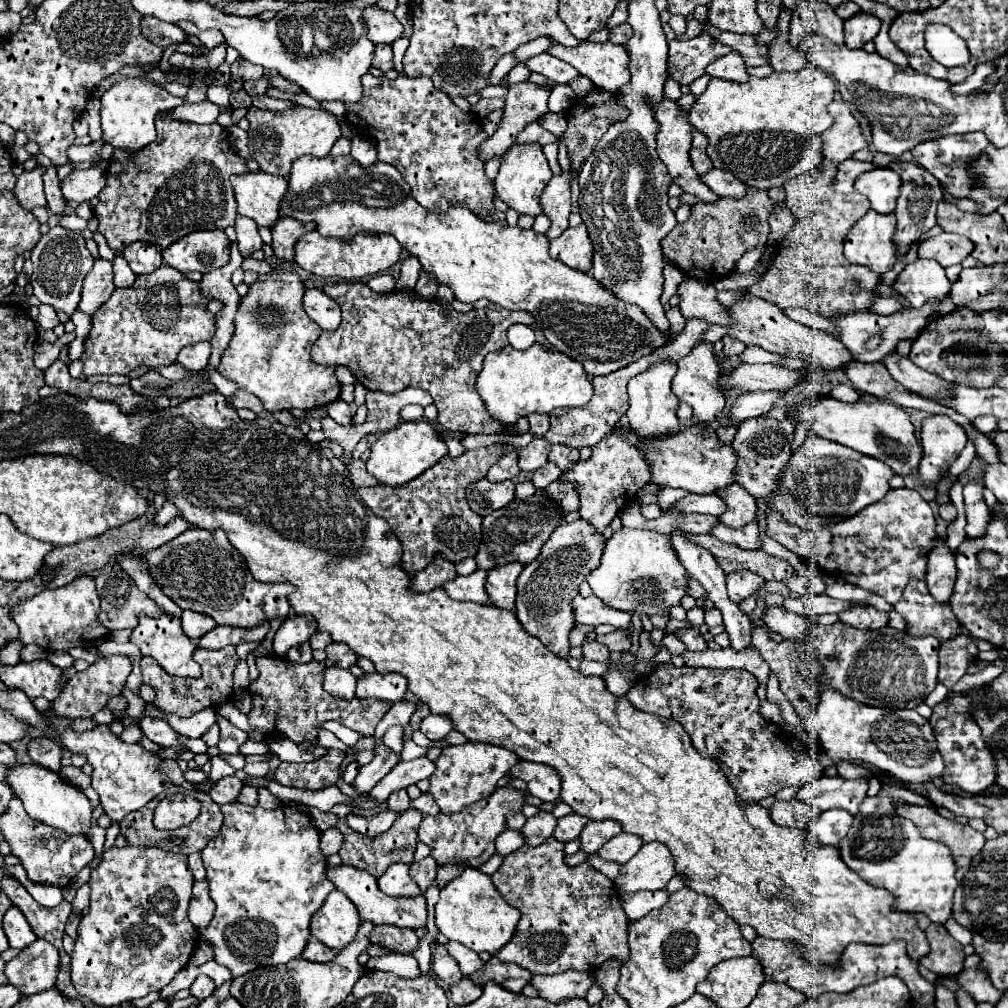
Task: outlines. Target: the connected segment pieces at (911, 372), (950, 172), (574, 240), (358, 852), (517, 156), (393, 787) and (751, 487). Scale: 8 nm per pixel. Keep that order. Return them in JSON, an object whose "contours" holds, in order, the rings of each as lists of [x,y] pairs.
{"contours":[[[[893,350],[893,354],[889,354],[889,358],[883,358],[881,362],[889,370],[889,374],[905,388],[921,392],[933,400],[945,400],[945,396],[947,396],[945,386],[949,386],[949,384],[943,378],[917,368],[909,358],[899,356],[897,350]]],[[[971,132],[971,134],[955,134],[955,136],[949,136],[949,138],[935,138],[935,140],[923,142],[921,146],[915,146],[911,150],[911,154],[913,154],[913,160],[917,164],[921,164],[925,170],[929,170],[951,196],[965,198],[965,194],[969,190],[973,190],[971,178],[969,178],[969,172],[967,172],[969,160],[975,158],[985,146],[989,146],[987,138],[979,132]]],[[[585,224],[577,228],[567,228],[559,238],[549,242],[551,258],[567,264],[573,270],[589,272],[593,258],[593,244],[589,240]]],[[[409,808],[405,810],[403,814],[397,816],[397,822],[391,826],[391,830],[375,836],[375,838],[367,838],[367,836],[361,836],[357,832],[353,832],[343,820],[339,820],[337,828],[341,830],[341,834],[345,836],[345,842],[339,850],[339,856],[343,860],[343,864],[347,866],[355,866],[355,868],[361,868],[361,870],[367,870],[369,874],[373,874],[375,878],[385,872],[391,864],[395,862],[403,862],[403,864],[411,864],[413,862],[413,854],[415,854],[415,844],[417,844],[417,830],[419,830],[419,824],[423,820],[423,814]]],[[[513,144],[505,152],[503,162],[499,166],[499,174],[495,178],[495,192],[509,208],[517,210],[519,214],[539,216],[541,214],[539,198],[541,198],[545,186],[549,184],[549,178],[553,178],[553,174],[549,170],[541,144]]],[[[415,758],[415,760],[407,760],[407,762],[399,762],[385,778],[381,778],[381,782],[377,782],[377,786],[373,786],[373,790],[369,792],[369,798],[375,800],[377,804],[383,804],[389,800],[389,794],[403,790],[419,780],[425,780],[433,774],[435,764],[429,758]]],[[[787,404],[777,406],[765,416],[749,418],[739,424],[733,450],[737,454],[737,468],[735,468],[735,482],[741,484],[749,494],[755,498],[767,498],[773,490],[777,490],[777,478],[791,456],[791,444],[793,444],[793,422],[789,422],[789,414],[785,414]]]]}

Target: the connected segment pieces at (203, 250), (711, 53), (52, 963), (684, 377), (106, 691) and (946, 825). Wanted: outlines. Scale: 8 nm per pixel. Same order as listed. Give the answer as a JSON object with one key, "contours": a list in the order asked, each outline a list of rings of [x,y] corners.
{"contours":[[[[223,230],[193,232],[163,250],[163,260],[179,272],[207,274],[229,262],[229,238]]],[[[699,34],[693,40],[673,40],[669,42],[667,72],[675,82],[687,86],[705,74],[707,64],[725,56],[727,52],[729,48],[713,40],[709,34]]],[[[35,940],[19,952],[17,958],[7,962],[5,976],[23,996],[33,996],[55,986],[59,954],[49,942]]],[[[699,342],[685,358],[681,358],[679,364],[679,372],[673,378],[673,394],[677,394],[679,400],[687,402],[693,408],[693,416],[697,418],[697,422],[713,422],[715,416],[725,408],[725,398],[723,392],[717,384],[717,378],[721,374],[719,364],[713,356],[713,344],[711,342]]],[[[105,656],[105,658],[99,658],[87,670],[77,672],[65,684],[63,692],[53,702],[53,710],[57,714],[61,714],[61,716],[67,716],[67,718],[91,718],[93,714],[97,714],[99,710],[105,708],[109,698],[121,694],[131,668],[133,668],[133,664],[131,664],[131,660],[127,656]]],[[[905,804],[897,808],[897,814],[917,824],[925,838],[933,838],[935,842],[949,846],[957,866],[969,866],[971,858],[981,852],[985,844],[985,836],[981,832],[973,830],[967,824],[961,826],[955,820],[941,818],[935,808]]]]}

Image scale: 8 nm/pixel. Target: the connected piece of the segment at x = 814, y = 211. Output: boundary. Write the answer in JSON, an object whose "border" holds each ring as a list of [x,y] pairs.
{"border":[[[835,100],[829,106],[829,114],[835,118],[835,124],[821,134],[825,146],[825,158],[819,168],[795,176],[783,184],[787,192],[785,204],[791,208],[797,224],[779,244],[777,254],[761,278],[761,282],[749,288],[749,294],[757,298],[765,298],[767,302],[777,304],[779,308],[801,306],[813,314],[831,316],[833,312],[857,312],[869,310],[875,298],[897,298],[903,308],[911,308],[909,302],[893,290],[893,286],[883,286],[881,276],[871,272],[865,266],[849,264],[843,256],[843,240],[845,234],[853,228],[853,224],[867,214],[869,200],[857,194],[855,200],[847,200],[845,196],[837,194],[831,184],[837,174],[839,162],[851,158],[853,152],[867,148],[867,140],[861,132],[857,118],[851,114],[849,106],[843,100]]]}

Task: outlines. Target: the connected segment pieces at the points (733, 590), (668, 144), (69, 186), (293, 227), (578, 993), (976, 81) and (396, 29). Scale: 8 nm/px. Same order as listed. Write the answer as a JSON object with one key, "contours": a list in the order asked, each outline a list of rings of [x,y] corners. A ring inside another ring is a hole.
{"contours":[[[[733,572],[727,576],[727,592],[729,592],[729,598],[733,602],[743,602],[745,598],[757,594],[757,590],[763,586],[763,578],[753,574],[753,572]]],[[[663,100],[661,104],[655,106],[655,116],[657,116],[657,122],[659,122],[659,132],[657,132],[657,154],[661,158],[661,162],[667,166],[673,182],[683,190],[683,192],[689,192],[693,194],[695,198],[699,198],[699,202],[717,202],[719,196],[713,194],[713,190],[709,190],[697,176],[697,172],[693,170],[691,166],[691,160],[689,160],[689,148],[691,148],[691,124],[687,122],[687,114],[683,114],[679,110],[679,106],[671,100]]],[[[101,168],[73,170],[67,178],[61,180],[63,196],[77,204],[95,198],[99,190],[103,190],[103,186],[105,186],[105,172]]],[[[279,218],[273,228],[271,228],[271,234],[273,234],[273,240],[271,240],[271,248],[273,248],[273,254],[281,260],[293,260],[293,246],[295,242],[299,240],[299,236],[303,236],[305,232],[311,232],[315,230],[315,224],[309,222],[309,224],[303,224],[303,222],[297,222],[293,218]]],[[[567,970],[557,976],[539,976],[533,974],[533,982],[529,982],[539,998],[545,998],[547,1002],[563,1002],[563,1000],[573,1000],[573,998],[585,998],[589,986],[593,982],[591,974]]],[[[993,62],[985,64],[985,66],[977,66],[977,70],[965,78],[965,82],[957,84],[957,86],[951,86],[953,94],[971,94],[975,88],[979,88],[981,84],[985,84],[985,78],[993,72]]],[[[367,6],[363,10],[367,22],[367,36],[373,44],[393,44],[403,34],[403,26],[393,16],[393,12],[379,10],[377,6]]]]}

